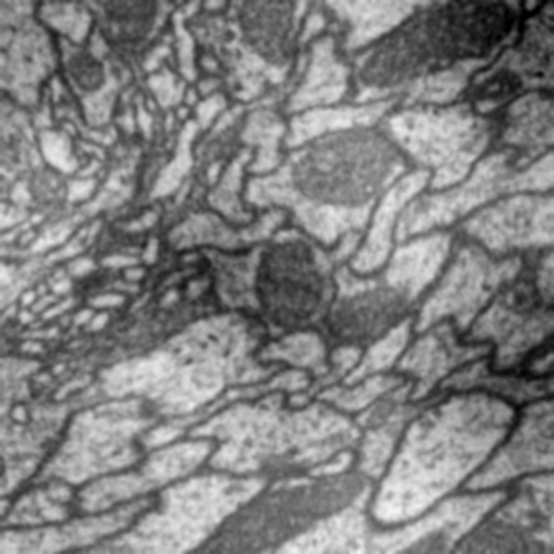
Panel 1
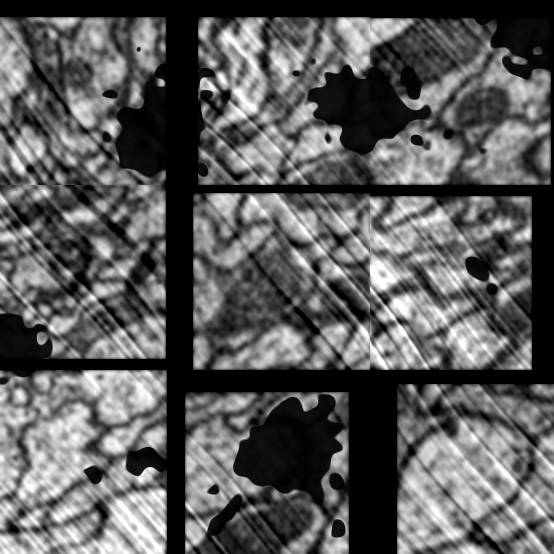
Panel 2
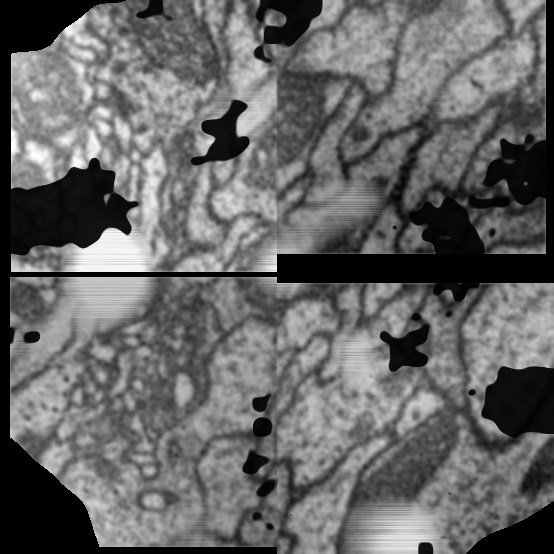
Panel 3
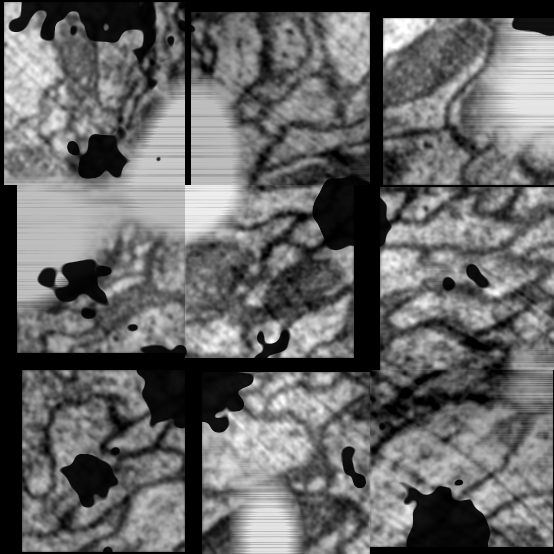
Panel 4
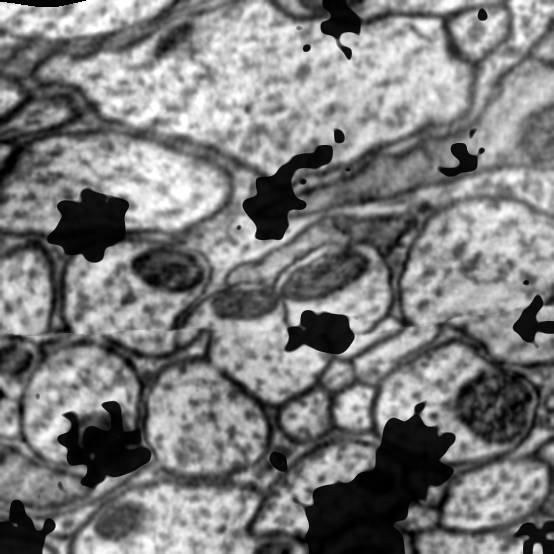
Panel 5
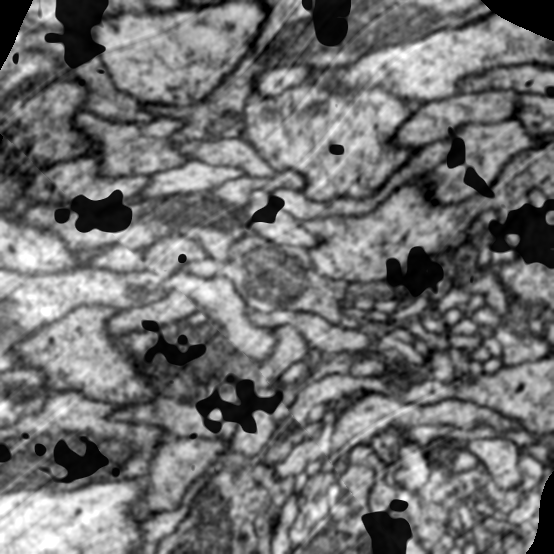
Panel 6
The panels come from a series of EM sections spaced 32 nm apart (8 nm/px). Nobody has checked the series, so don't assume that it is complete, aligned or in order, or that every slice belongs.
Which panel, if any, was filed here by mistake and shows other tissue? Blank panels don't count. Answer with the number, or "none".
5

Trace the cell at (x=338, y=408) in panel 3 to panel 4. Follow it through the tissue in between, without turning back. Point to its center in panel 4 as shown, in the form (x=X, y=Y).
(x=233, y=450)

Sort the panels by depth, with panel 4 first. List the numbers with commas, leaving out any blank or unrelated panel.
4, 2, 1, 6, 3

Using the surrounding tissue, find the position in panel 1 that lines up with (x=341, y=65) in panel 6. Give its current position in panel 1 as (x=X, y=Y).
(x=282, y=479)

